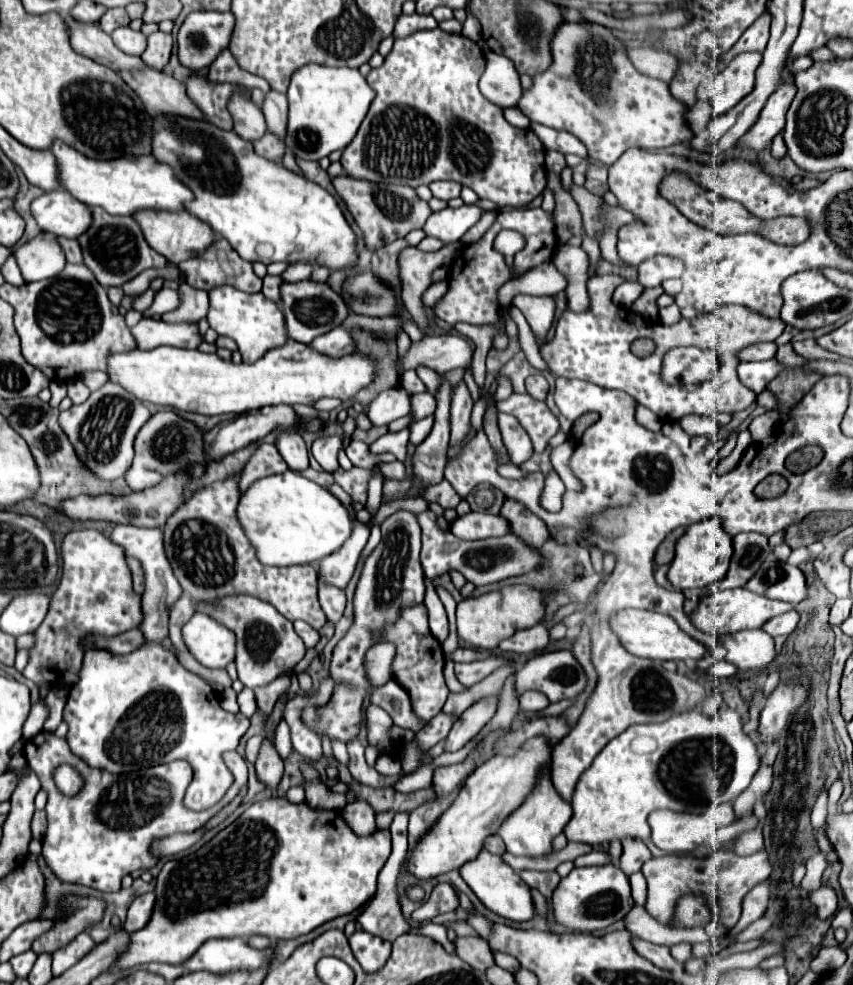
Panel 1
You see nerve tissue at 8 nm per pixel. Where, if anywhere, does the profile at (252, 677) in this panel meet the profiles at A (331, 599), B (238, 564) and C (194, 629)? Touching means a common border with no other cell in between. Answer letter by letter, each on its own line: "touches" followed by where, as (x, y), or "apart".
A: apart
B: touches (254, 597)
C: touches (223, 624)

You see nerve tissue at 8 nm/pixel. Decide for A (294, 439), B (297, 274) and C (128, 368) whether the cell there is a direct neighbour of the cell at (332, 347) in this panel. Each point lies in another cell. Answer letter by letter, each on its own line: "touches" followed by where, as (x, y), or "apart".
A: apart
B: apart
C: touches (328, 354)

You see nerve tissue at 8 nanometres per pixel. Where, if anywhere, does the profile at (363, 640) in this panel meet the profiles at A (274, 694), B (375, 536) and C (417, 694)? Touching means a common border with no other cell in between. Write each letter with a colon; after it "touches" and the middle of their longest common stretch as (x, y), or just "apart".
A: apart
B: touches (378, 542)
C: touches (395, 619)

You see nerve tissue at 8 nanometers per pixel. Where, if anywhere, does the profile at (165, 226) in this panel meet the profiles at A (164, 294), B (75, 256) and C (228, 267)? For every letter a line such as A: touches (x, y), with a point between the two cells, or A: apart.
A: apart
B: apart
C: touches (197, 253)

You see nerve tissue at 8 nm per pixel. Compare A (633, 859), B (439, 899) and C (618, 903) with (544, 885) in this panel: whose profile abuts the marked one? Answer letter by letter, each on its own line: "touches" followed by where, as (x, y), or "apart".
A: apart
B: apart
C: touches (554, 888)

